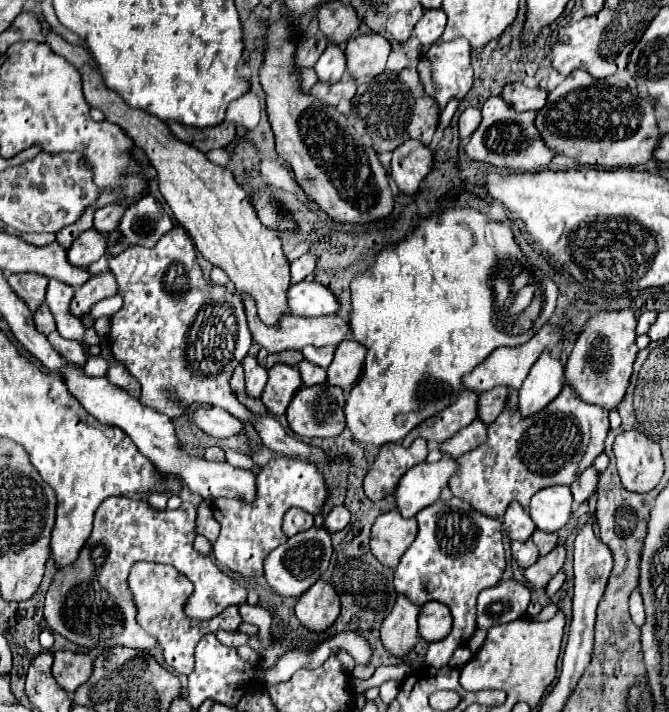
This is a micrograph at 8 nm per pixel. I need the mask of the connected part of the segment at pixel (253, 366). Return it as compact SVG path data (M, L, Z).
M254 357L244 359L242 365L244 365L244 375L246 375L246 393L248 393L248 397L260 399L262 391L266 387L266 381L268 381L268 371L258 367Z

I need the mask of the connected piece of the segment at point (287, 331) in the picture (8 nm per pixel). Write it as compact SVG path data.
M240 295L242 303L244 303L244 311L248 317L248 327L250 333L254 337L254 341L258 341L260 347L264 347L268 353L278 353L278 351L286 351L286 349L302 349L306 345L314 345L314 347L324 347L324 345L332 345L336 347L346 335L348 335L348 319L342 319L338 315L322 315L322 317L296 317L296 315L282 315L278 325L266 325L258 319L256 313L256 305L250 299L250 295Z

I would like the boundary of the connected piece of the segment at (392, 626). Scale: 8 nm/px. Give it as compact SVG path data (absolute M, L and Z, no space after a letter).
M398 595L392 613L384 619L380 629L382 645L390 655L400 659L414 649L418 641L418 627L416 627L418 611L420 609L414 603L410 603L410 599Z

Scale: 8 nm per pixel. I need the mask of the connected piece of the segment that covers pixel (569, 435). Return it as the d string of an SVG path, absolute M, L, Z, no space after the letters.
M566 385L562 393L538 415L522 419L506 411L488 425L488 439L482 447L458 457L460 471L450 479L450 491L468 501L472 509L488 517L502 517L510 501L522 501L528 509L530 497L550 485L570 485L580 471L604 451L608 433L608 411L582 403Z

